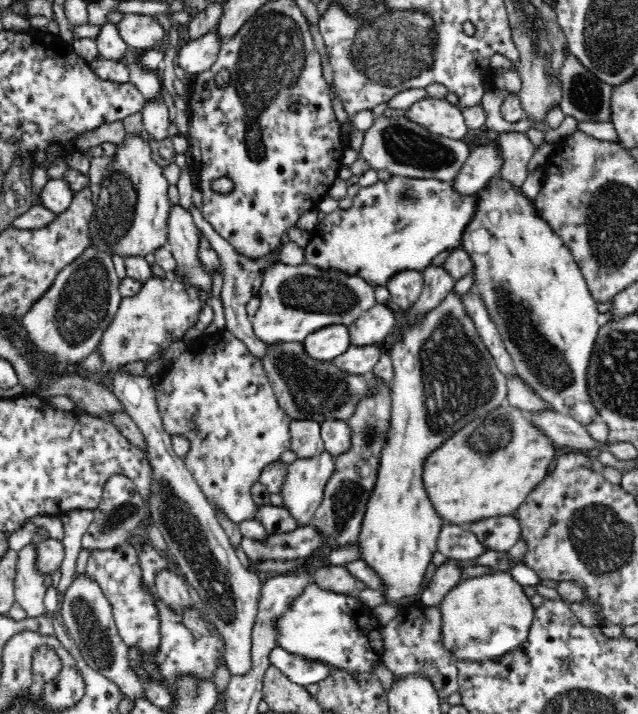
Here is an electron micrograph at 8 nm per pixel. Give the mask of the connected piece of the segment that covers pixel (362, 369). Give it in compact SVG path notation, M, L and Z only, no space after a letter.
M378 345L364 348L350 346L344 354L332 360L332 365L346 374L366 376L373 372L374 365L383 353L384 349Z

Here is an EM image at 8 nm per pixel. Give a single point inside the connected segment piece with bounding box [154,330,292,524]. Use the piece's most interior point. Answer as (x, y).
(220, 398)

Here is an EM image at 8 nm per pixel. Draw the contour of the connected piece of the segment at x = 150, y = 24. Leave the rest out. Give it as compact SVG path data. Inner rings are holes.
M124 13L116 29L127 46L132 48L152 49L166 34L155 17L144 14Z

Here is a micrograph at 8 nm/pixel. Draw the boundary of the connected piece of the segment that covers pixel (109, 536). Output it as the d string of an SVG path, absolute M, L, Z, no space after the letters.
M110 474L107 478L100 504L93 509L93 519L88 532L81 538L81 549L108 550L128 543L132 530L140 522L148 522L149 509L146 500L140 495L134 482L124 474Z

